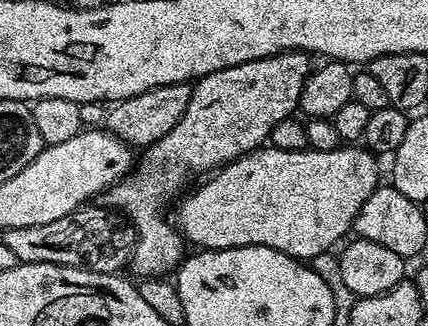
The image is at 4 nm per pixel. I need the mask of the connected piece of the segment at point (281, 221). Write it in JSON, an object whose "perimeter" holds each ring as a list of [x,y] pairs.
{"perimeter":[[[259,147],[211,172],[199,189],[191,188],[177,202],[176,225],[183,238],[199,250],[259,245],[309,262],[322,253],[331,252],[335,248],[333,245],[337,246],[347,236],[345,233],[353,230],[360,207],[364,207],[368,195],[379,187],[378,161],[379,158],[365,147],[339,147],[332,151]]]}

